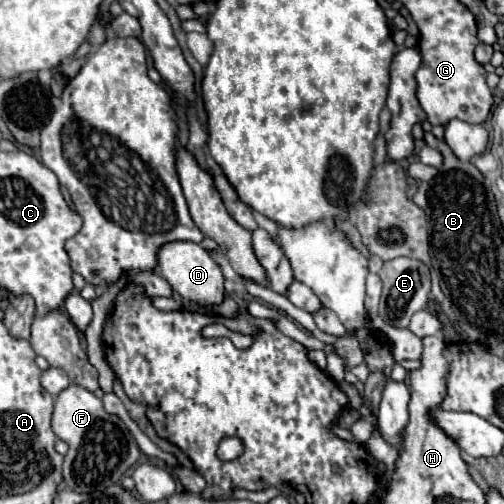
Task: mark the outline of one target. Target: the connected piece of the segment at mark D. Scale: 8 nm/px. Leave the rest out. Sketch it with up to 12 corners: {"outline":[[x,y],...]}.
{"outline":[[193,242],[159,250],[159,274],[187,302],[221,304],[219,264]]}

